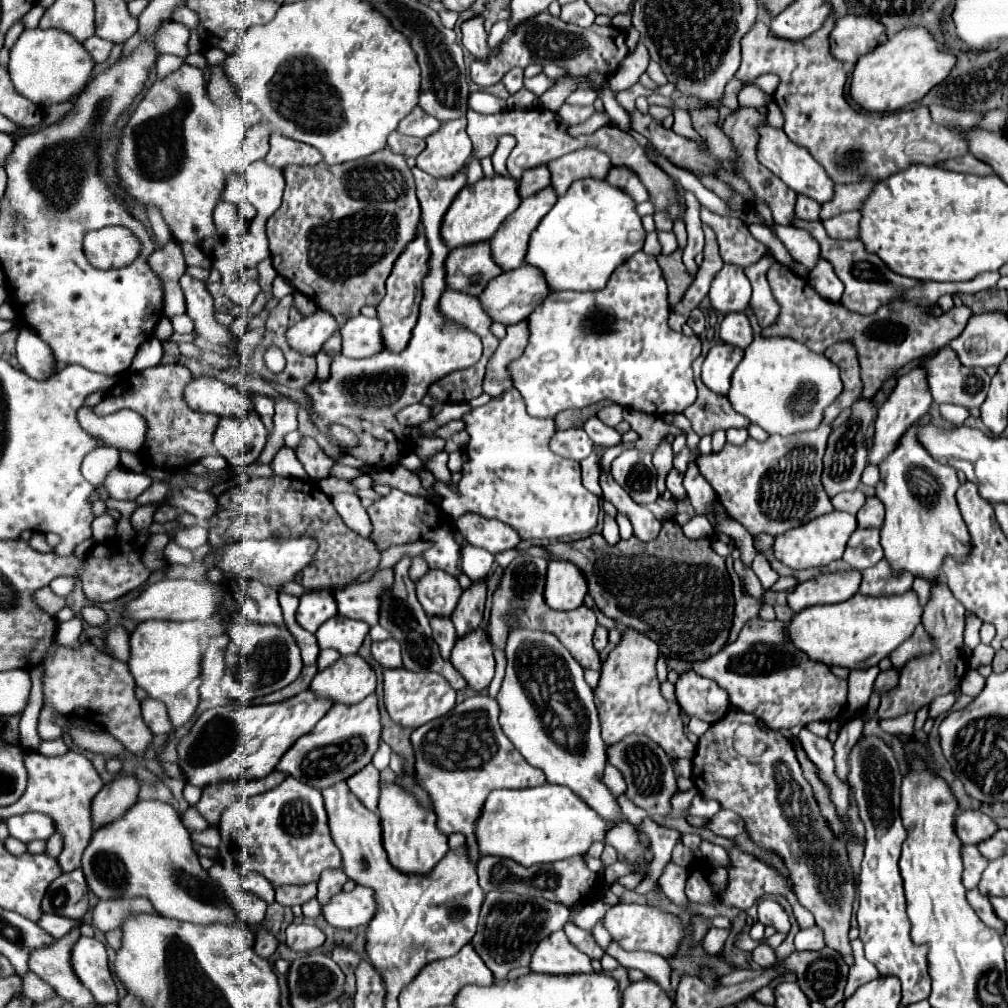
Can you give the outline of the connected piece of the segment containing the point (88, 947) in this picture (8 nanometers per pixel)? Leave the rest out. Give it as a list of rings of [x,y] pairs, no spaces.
[[[81,937],[73,947],[71,965],[99,1005],[117,1003],[119,991],[111,977],[107,951],[101,941],[97,941],[95,937]]]

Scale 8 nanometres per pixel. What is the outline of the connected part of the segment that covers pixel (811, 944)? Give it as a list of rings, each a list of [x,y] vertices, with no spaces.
[[[817,925],[809,927],[809,929],[799,929],[799,933],[795,935],[795,949],[797,951],[817,951],[823,949],[823,937],[821,937],[821,929]]]

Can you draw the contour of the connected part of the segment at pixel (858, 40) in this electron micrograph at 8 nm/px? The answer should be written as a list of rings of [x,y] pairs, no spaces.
[[[845,15],[837,19],[829,41],[831,41],[831,55],[837,61],[851,63],[873,51],[883,35],[883,25],[879,21],[869,21],[869,17],[853,17]]]

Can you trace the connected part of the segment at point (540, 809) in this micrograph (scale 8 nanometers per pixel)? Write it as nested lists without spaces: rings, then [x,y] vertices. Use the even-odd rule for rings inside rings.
[[[545,783],[521,791],[491,791],[477,819],[475,839],[481,855],[507,857],[531,867],[585,855],[593,841],[603,841],[607,829],[609,823],[589,809],[571,789]]]

